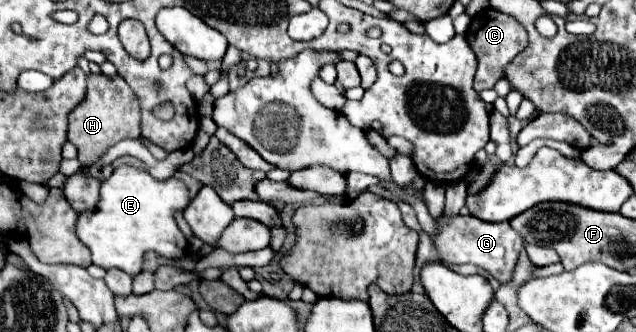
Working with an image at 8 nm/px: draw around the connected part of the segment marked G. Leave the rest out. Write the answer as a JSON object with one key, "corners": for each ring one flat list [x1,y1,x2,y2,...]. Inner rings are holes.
{"corners":[[455,215,455,217,439,217,435,221,437,233,431,237,433,245,441,257,441,261,449,265,471,263,485,269,499,283,509,283,513,279,513,271,519,259,519,251,523,247,521,235,507,223,487,223,473,215]]}

